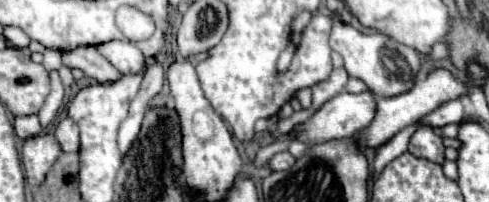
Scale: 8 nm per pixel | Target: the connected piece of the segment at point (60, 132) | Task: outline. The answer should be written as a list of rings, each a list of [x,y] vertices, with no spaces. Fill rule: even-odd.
[[[65,117],[57,129],[55,129],[55,137],[57,141],[61,143],[63,151],[71,153],[71,151],[77,151],[79,149],[79,127],[75,121],[71,121],[69,117]]]

